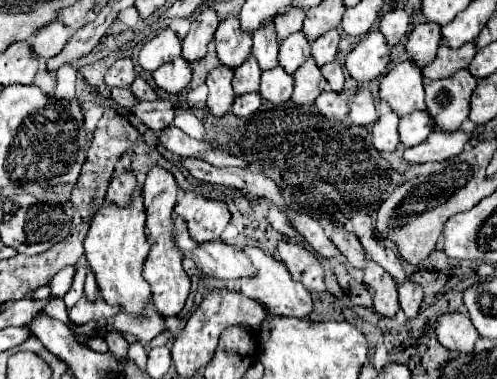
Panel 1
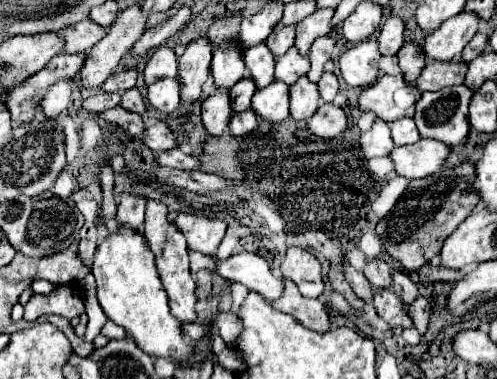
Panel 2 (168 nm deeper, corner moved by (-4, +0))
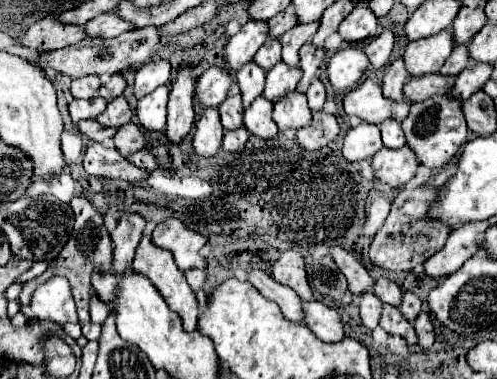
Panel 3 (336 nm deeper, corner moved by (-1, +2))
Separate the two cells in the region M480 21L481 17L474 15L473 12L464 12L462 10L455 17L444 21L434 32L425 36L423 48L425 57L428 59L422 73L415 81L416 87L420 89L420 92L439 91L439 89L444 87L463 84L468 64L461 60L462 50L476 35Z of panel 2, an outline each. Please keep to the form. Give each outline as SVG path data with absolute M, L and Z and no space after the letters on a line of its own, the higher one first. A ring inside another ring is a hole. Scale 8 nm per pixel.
M464 10L455 17L447 19L423 39L425 57L439 61L461 60L462 50L476 35L480 21L481 17Z
M427 59L426 65L416 79L420 92L439 91L444 87L461 85L465 81L468 64L464 60L439 61Z

